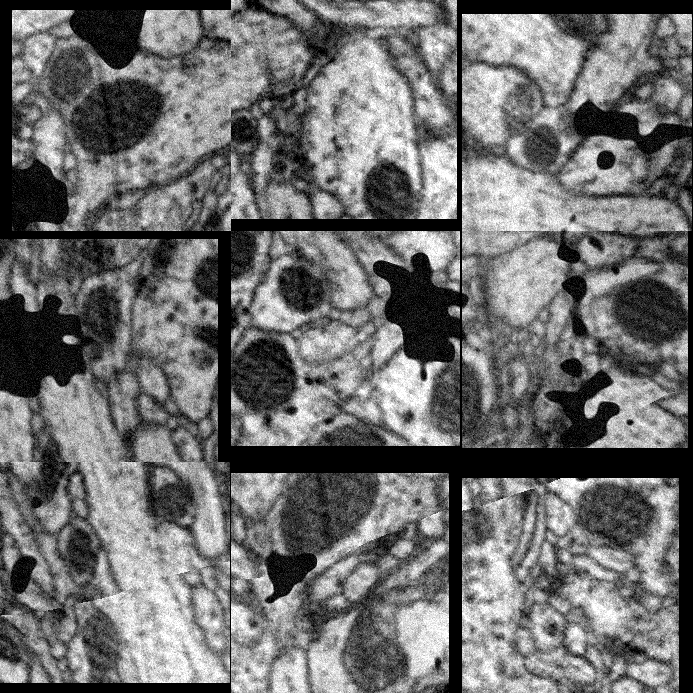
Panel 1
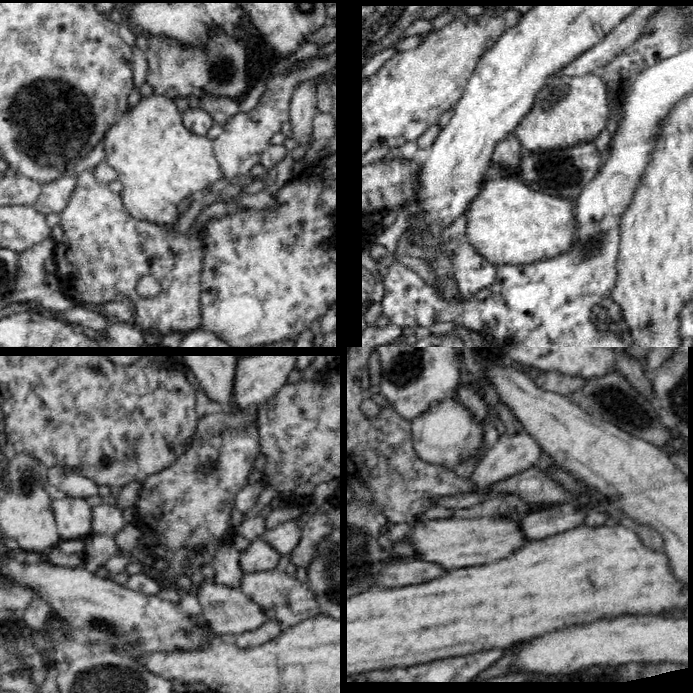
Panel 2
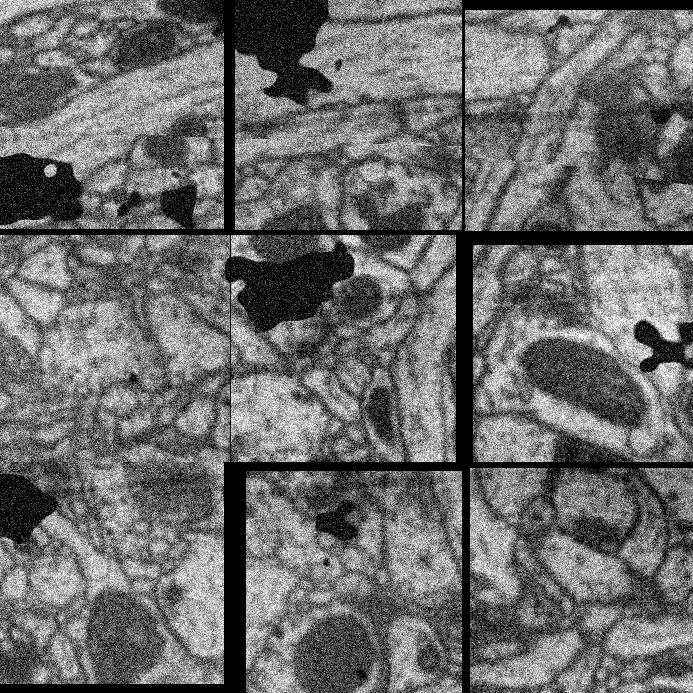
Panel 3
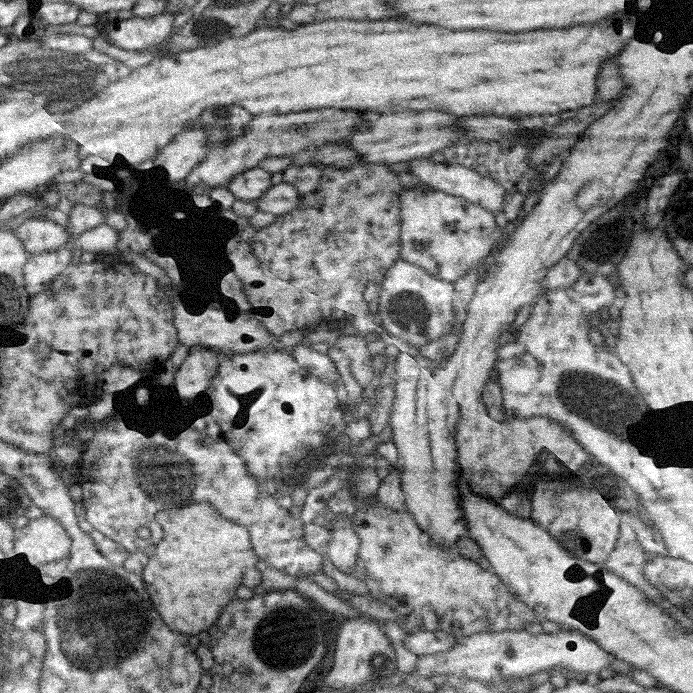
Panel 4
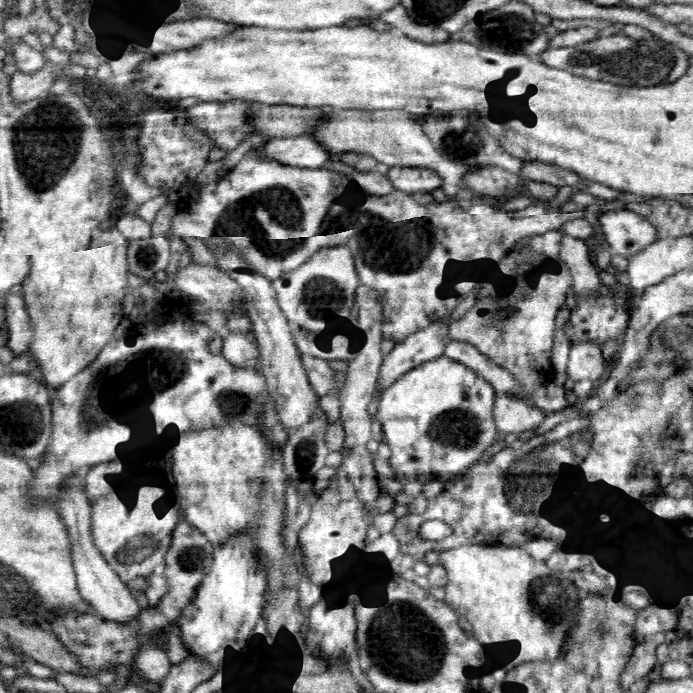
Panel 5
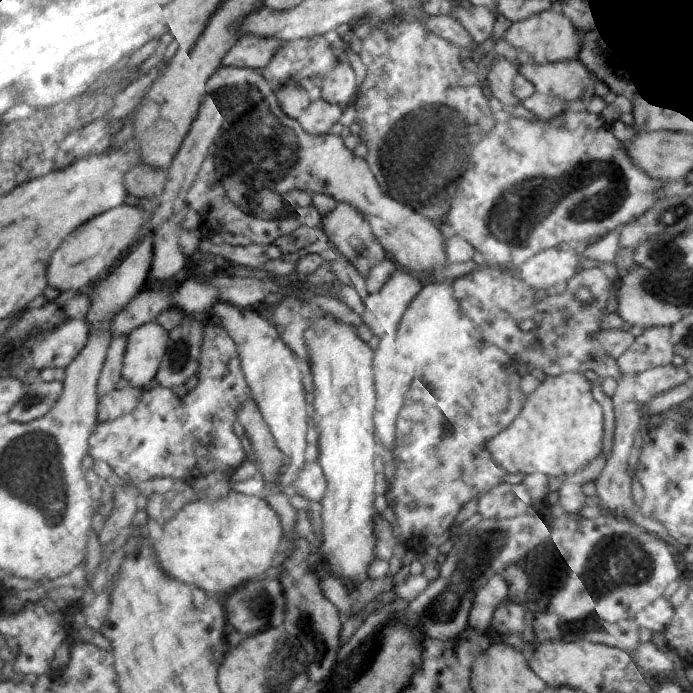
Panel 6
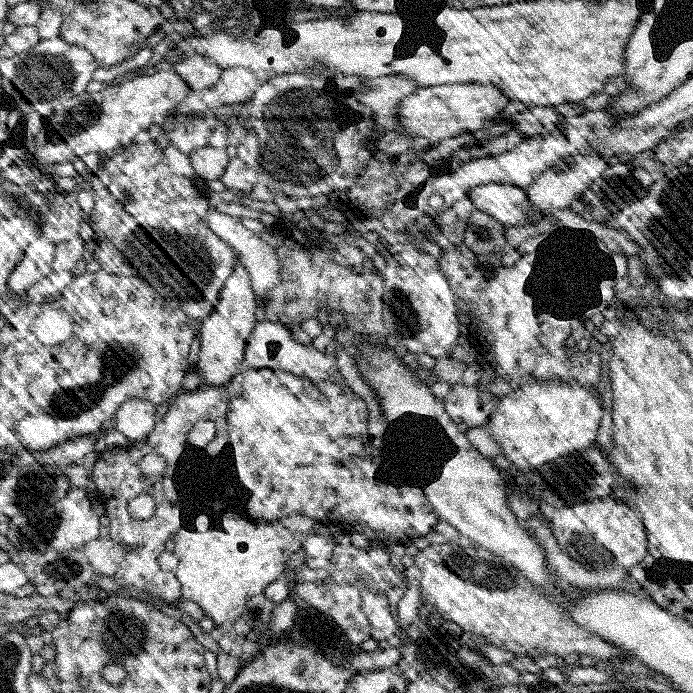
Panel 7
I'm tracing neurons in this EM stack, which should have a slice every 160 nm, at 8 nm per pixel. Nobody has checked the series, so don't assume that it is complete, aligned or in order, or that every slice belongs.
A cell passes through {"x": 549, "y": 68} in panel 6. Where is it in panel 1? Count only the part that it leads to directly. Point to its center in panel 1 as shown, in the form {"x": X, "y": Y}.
{"x": 235, "y": 619}

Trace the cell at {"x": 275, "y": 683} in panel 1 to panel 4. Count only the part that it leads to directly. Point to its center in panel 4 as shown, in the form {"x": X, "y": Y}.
{"x": 40, "y": 269}

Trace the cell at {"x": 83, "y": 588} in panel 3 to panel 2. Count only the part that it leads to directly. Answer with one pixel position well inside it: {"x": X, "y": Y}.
{"x": 19, "y": 228}

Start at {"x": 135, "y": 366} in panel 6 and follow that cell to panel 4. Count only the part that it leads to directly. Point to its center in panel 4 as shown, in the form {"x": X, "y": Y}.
{"x": 454, "y": 180}

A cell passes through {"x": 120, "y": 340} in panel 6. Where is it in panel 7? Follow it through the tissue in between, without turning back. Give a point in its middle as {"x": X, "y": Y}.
{"x": 616, "y": 242}

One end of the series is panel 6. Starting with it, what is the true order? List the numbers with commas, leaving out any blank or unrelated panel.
6, 7, 2, 4, 3, 5, 1

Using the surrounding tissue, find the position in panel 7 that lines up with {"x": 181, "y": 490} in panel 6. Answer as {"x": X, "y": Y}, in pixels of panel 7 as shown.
{"x": 564, "y": 342}

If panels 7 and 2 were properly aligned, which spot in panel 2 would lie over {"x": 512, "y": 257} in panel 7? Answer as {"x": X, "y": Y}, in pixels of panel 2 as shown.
{"x": 524, "y": 384}

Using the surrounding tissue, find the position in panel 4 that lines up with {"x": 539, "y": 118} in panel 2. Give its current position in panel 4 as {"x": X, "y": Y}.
{"x": 556, "y": 522}

